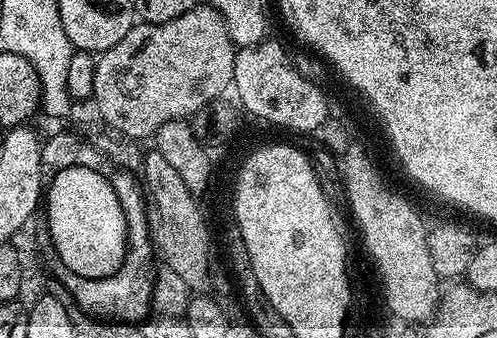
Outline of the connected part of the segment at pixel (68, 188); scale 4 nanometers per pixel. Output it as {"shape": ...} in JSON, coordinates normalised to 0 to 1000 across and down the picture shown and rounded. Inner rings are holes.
{"shape":[[[147,491],[105,515],[87,571],[87,630],[89,618],[105,737],[151,811],[199,825],[223,814],[252,778],[247,618],[209,509]]]}

